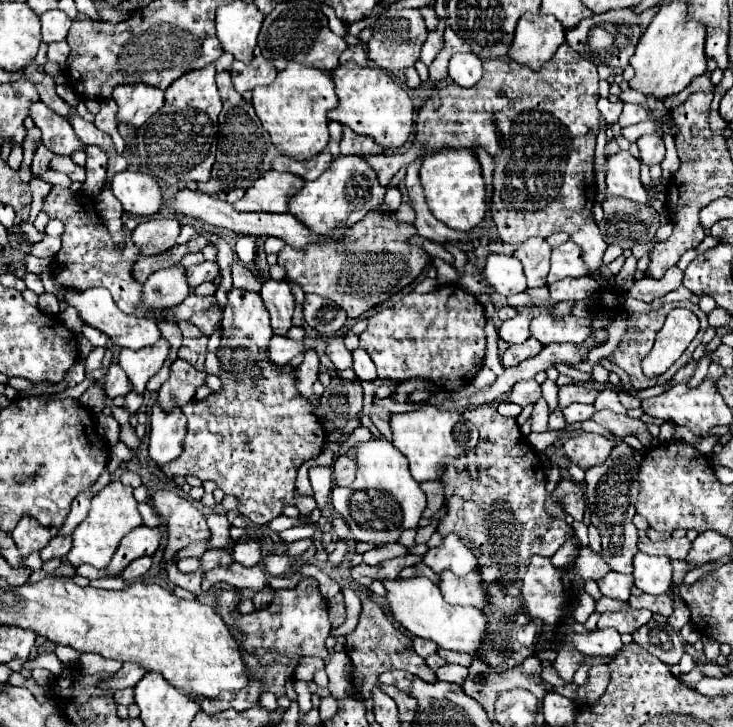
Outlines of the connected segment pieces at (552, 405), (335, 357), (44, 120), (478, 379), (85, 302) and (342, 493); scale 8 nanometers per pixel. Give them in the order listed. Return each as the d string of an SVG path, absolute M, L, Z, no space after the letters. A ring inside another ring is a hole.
M547 378L547 380L541 384L541 388L543 388L543 398L545 398L547 404L549 404L549 412L553 412L553 410L557 408L557 384Z
M333 338L333 340L329 340L329 344L327 344L327 352L325 352L325 354L331 358L331 362L335 364L335 368L337 368L339 372L345 370L345 368L351 368L351 366L353 366L351 352L345 348L345 344L343 344L341 338Z
M35 102L31 106L31 110L29 110L29 116L33 118L35 126L43 132L43 144L53 154L71 156L75 150L83 148L79 138L73 134L73 128L71 128L69 120L59 116L59 114L55 114L43 102Z
M483 366L471 384L477 389L483 389L485 386L491 386L496 381L496 378L490 370L487 370L487 367Z
M93 288L93 290L83 290L83 292L65 290L63 302L69 304L69 306L73 306L73 308L77 310L79 318L81 318L85 324L89 324L89 326L93 326L93 328L105 332L105 334L113 340L113 344L119 346L119 348L139 350L139 348L145 348L145 346L153 346L153 344L159 340L159 336L161 336L161 332L159 332L155 320L135 318L135 316L131 316L131 314L121 312L121 310L117 308L117 304L113 302L109 290L105 290L105 288Z
M383 436L371 438L369 442L359 442L355 444L355 450L357 478L347 488L335 486L331 492L331 502L347 522L355 540L373 542L377 546L395 542L403 530L417 528L417 522L425 510L425 494L413 480L407 458Z

